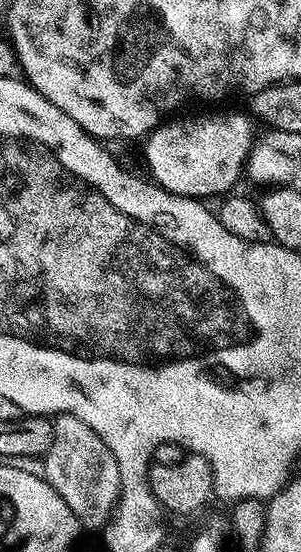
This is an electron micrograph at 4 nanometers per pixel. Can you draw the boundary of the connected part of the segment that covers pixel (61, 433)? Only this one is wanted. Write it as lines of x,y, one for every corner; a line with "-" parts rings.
59,414
52,422
52,443
44,453
44,479
66,500
85,527
103,527
120,498
120,465
102,444
98,432
73,414

